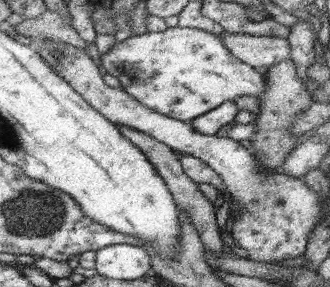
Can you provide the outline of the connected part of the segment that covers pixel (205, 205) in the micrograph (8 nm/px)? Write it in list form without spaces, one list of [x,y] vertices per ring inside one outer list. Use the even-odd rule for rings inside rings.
[[[119,124],[118,128],[119,131],[121,131],[127,139],[131,140],[131,143],[138,146],[139,150],[141,150],[143,154],[147,156],[147,159],[154,164],[155,170],[163,177],[166,186],[170,188],[171,195],[177,200],[178,208],[186,210],[190,219],[194,222],[194,225],[197,226],[206,250],[215,253],[215,256],[221,256],[221,253],[224,253],[223,243],[225,242],[221,240],[221,233],[216,221],[214,204],[205,198],[204,194],[199,190],[198,184],[185,174],[175,152],[169,148],[169,146],[162,144],[155,138],[149,136],[149,134],[139,132],[139,130],[135,130],[131,127],[121,126],[121,124]]]

